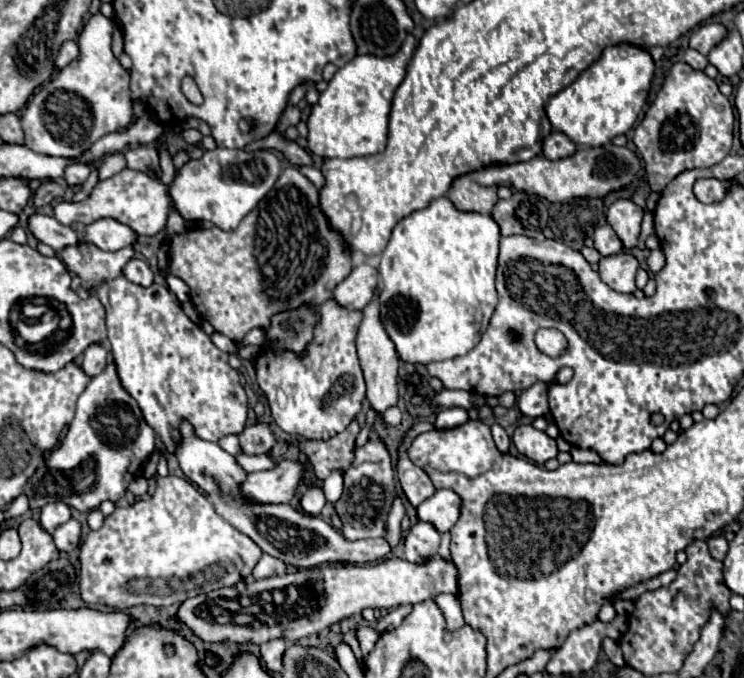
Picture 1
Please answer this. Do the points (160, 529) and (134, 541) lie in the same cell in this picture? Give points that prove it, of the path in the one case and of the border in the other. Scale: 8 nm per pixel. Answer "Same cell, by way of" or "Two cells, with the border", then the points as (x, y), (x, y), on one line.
Same cell, by way of (138, 536)

